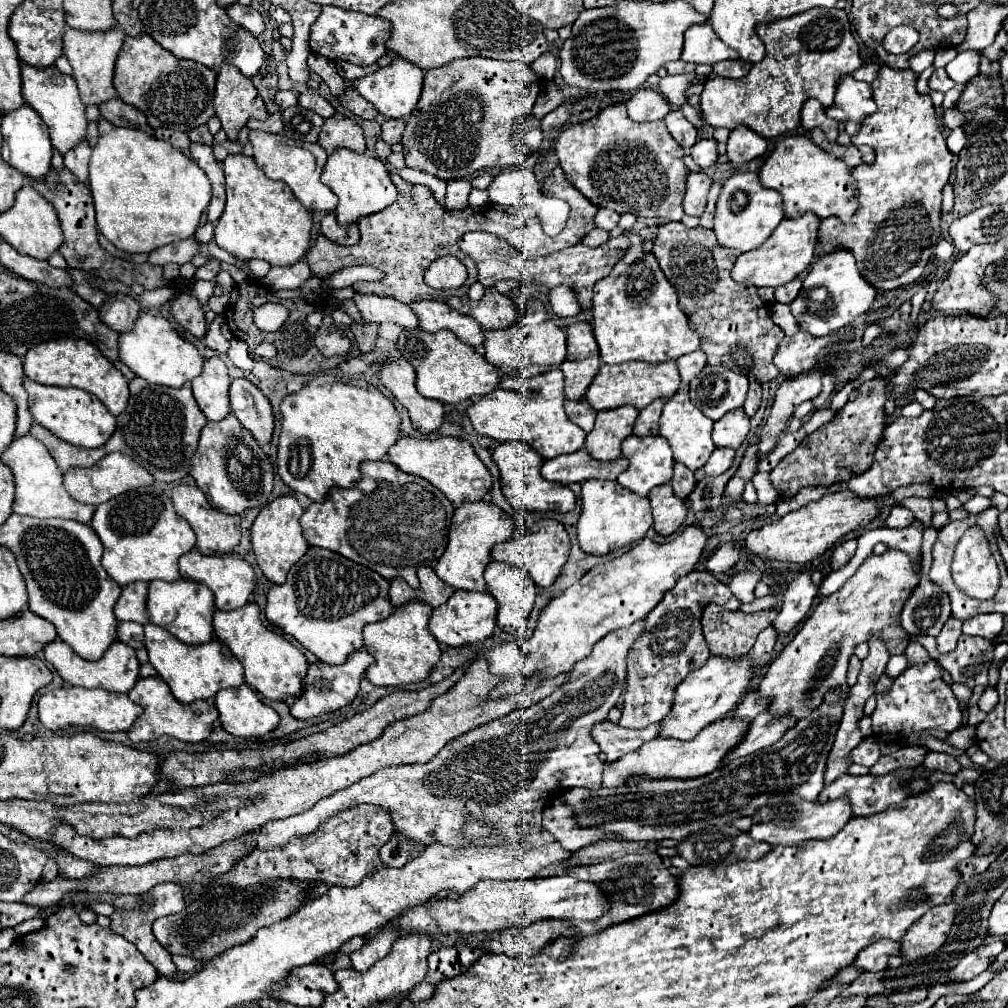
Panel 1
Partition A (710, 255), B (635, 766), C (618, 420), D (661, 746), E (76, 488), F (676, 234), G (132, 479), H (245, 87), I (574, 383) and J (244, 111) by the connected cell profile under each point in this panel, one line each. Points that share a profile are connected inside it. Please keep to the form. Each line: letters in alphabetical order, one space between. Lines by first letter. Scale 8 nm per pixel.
A F
B D
C
E G
H J
I

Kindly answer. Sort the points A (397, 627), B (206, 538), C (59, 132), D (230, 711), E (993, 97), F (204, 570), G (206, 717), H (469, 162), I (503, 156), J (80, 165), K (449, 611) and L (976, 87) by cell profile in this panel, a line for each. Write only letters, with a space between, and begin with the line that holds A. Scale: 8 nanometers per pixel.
A
B
C
D
E L
F
G
H I
J
K

